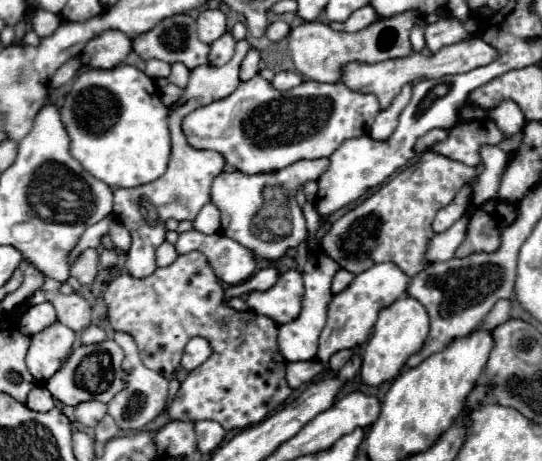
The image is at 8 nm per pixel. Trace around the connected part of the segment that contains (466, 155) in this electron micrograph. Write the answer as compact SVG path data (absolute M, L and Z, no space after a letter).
M492 120L478 122L460 122L452 128L450 138L446 142L438 142L432 150L444 154L452 160L464 162L466 166L480 166L480 146L496 146L504 140L504 134Z

